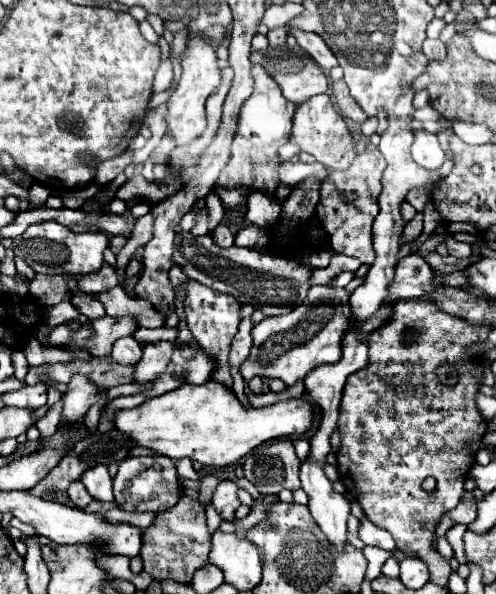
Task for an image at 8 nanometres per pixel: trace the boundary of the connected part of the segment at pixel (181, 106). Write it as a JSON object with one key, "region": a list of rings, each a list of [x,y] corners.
{"region":[[[189,35],[185,51],[181,53],[181,65],[183,65],[183,75],[179,79],[177,89],[169,97],[169,131],[173,133],[177,145],[185,145],[193,141],[197,135],[205,131],[205,101],[211,95],[211,91],[221,83],[221,67],[219,59],[215,53],[215,47],[203,37],[203,35]]]}

